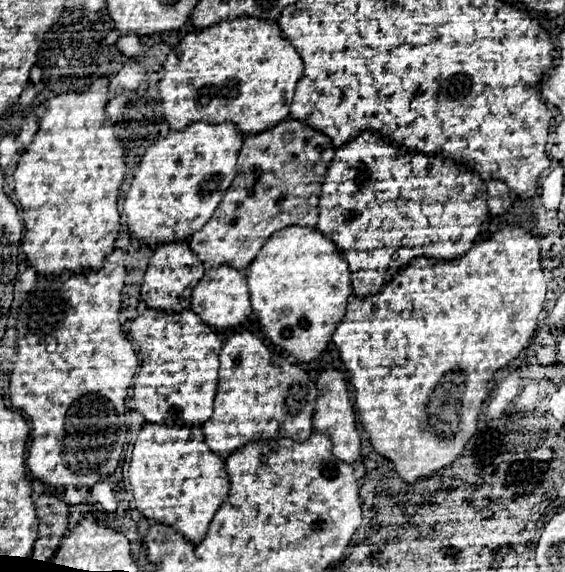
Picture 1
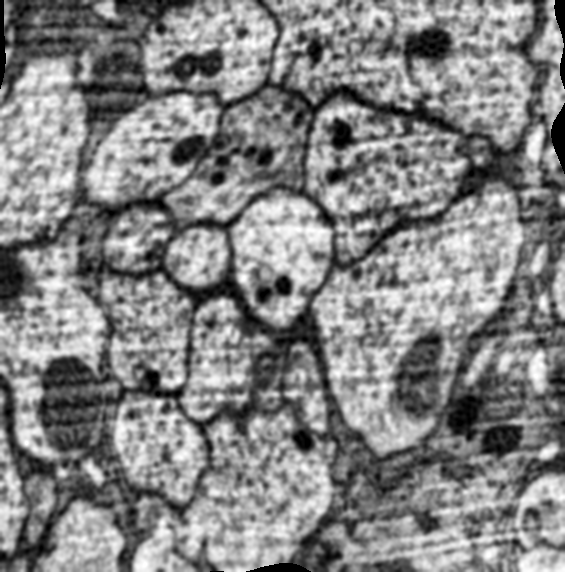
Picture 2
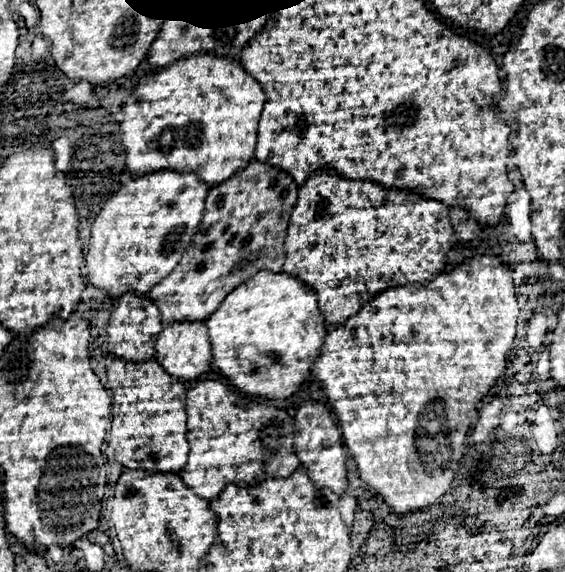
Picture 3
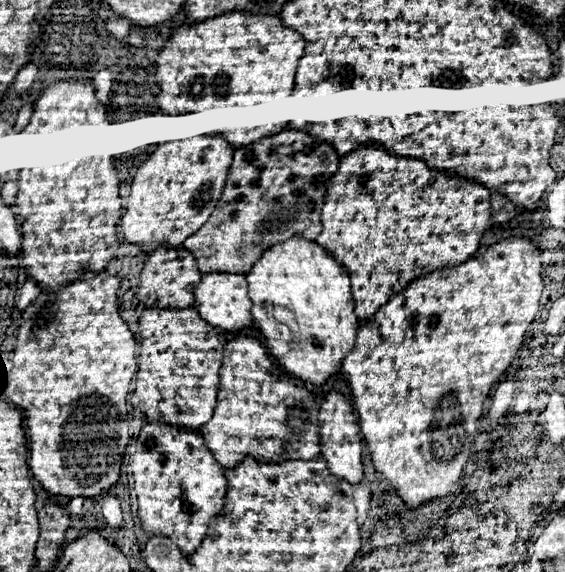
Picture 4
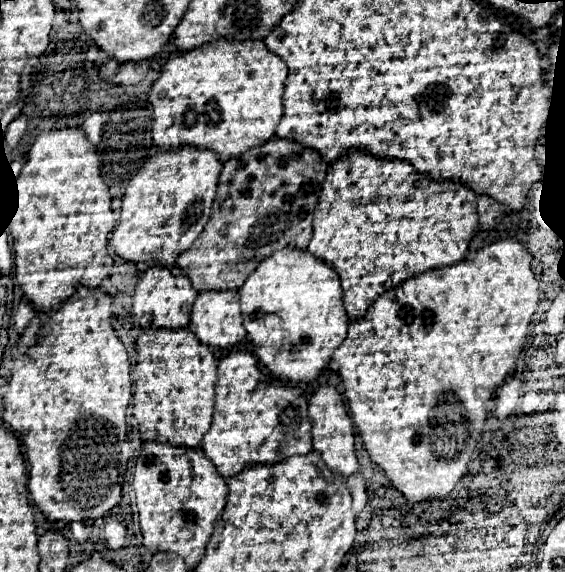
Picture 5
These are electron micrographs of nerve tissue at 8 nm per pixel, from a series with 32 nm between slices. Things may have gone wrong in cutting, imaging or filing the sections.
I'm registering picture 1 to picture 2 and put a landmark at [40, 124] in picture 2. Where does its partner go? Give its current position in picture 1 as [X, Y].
[75, 163]

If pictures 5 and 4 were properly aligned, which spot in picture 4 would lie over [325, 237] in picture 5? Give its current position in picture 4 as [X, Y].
[334, 234]

